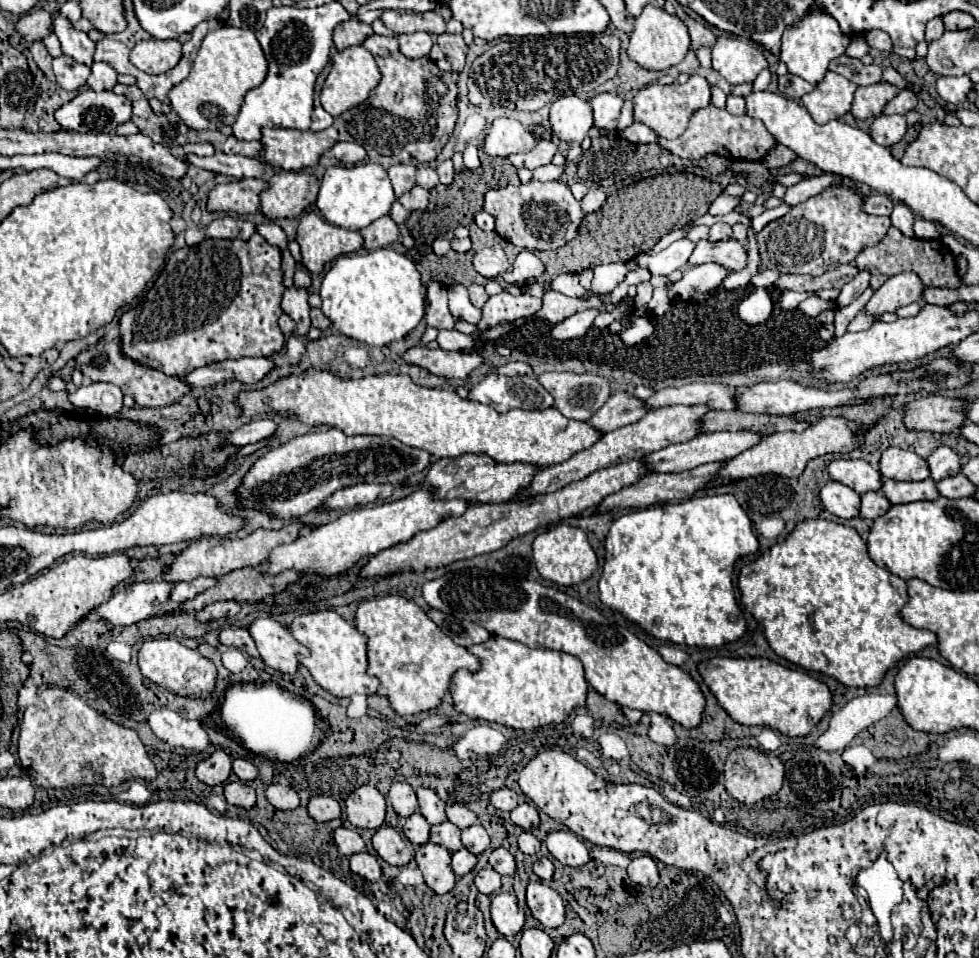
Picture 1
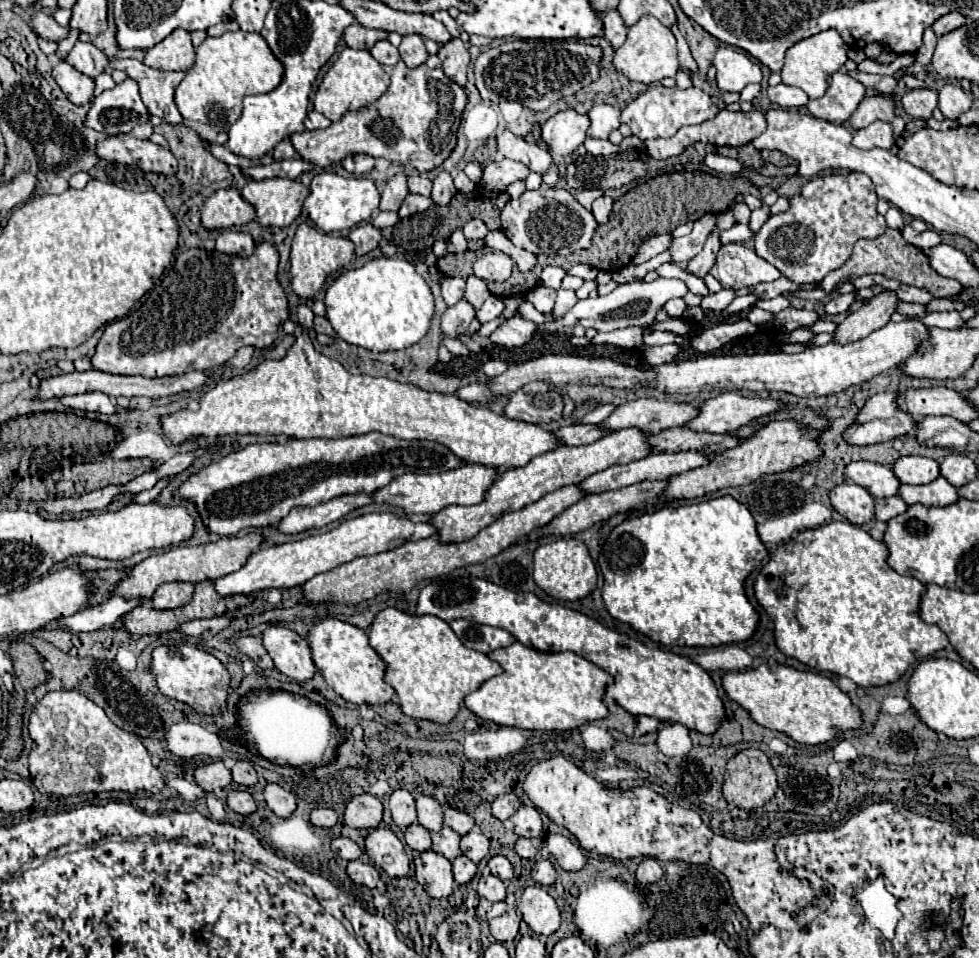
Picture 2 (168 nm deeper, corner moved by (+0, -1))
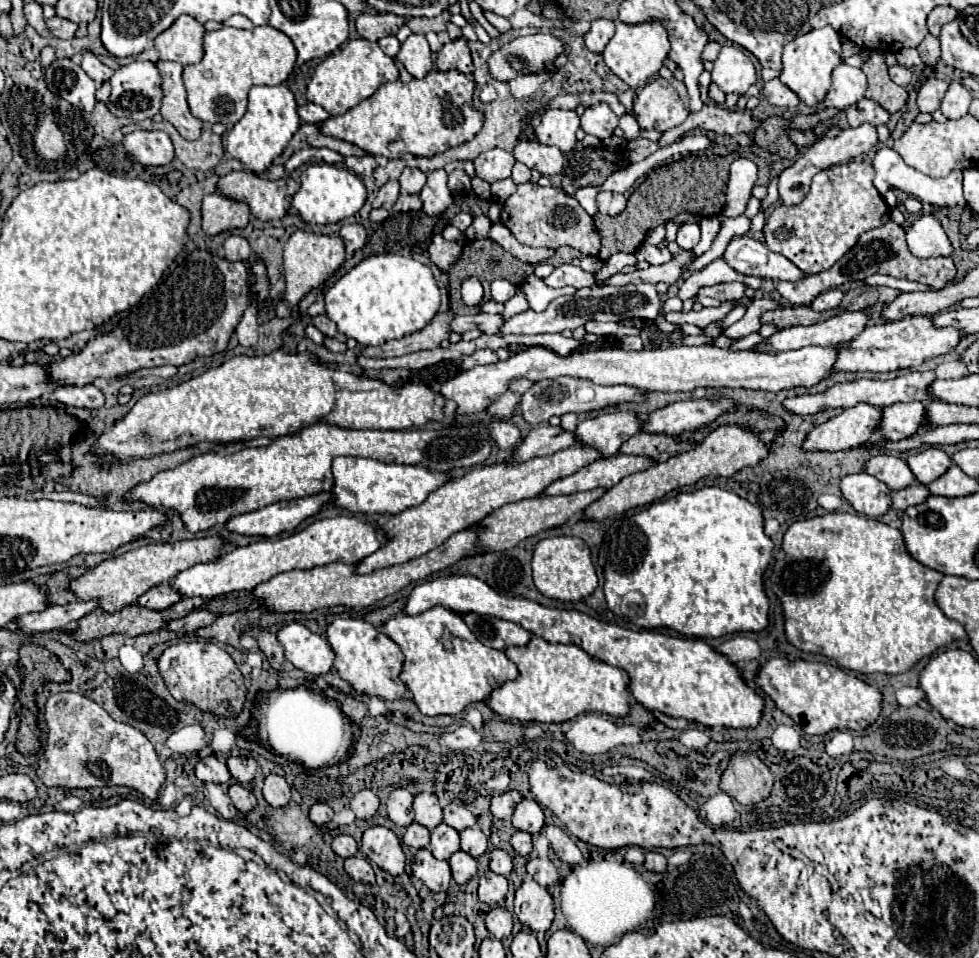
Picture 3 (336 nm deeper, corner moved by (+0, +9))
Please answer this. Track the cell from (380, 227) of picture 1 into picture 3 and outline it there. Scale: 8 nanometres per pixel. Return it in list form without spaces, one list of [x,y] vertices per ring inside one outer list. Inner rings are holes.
[[[362,224],[342,226],[342,228],[340,228],[340,238],[344,240],[348,254],[354,254],[356,250],[360,250],[360,248],[366,244],[366,240],[368,240],[366,228],[364,228]]]

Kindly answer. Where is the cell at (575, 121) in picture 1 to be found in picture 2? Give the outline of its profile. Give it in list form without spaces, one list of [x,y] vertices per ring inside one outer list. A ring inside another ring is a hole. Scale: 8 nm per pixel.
[[[568,108],[546,120],[542,126],[542,140],[556,156],[568,156],[584,142],[588,126],[588,116]]]

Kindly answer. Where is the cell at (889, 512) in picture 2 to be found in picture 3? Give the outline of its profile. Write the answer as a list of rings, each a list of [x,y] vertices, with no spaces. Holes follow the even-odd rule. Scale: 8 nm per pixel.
[[[912,484],[908,488],[896,490],[892,492],[892,510],[902,512],[908,506],[924,502],[926,496],[928,496],[928,488],[924,488],[924,484]]]

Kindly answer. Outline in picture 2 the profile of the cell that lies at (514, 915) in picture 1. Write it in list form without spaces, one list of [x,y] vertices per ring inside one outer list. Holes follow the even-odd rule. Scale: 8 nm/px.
[[[494,902],[488,910],[488,924],[496,942],[512,942],[518,934],[520,918],[516,916],[516,910],[506,902]]]

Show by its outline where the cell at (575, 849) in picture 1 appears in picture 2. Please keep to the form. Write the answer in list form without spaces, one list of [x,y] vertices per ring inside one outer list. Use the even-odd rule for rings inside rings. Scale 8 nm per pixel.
[[[552,834],[546,838],[546,848],[550,856],[558,862],[560,868],[564,870],[582,870],[586,864],[586,856],[582,854],[580,846],[572,844],[566,836],[562,834]]]

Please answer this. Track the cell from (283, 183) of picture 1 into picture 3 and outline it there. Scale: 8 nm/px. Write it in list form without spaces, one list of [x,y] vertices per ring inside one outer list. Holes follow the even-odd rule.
[[[230,172],[220,178],[218,190],[224,196],[242,200],[250,206],[252,216],[260,220],[284,218],[292,204],[292,186],[298,190],[298,182],[292,178],[268,180],[250,172]]]

